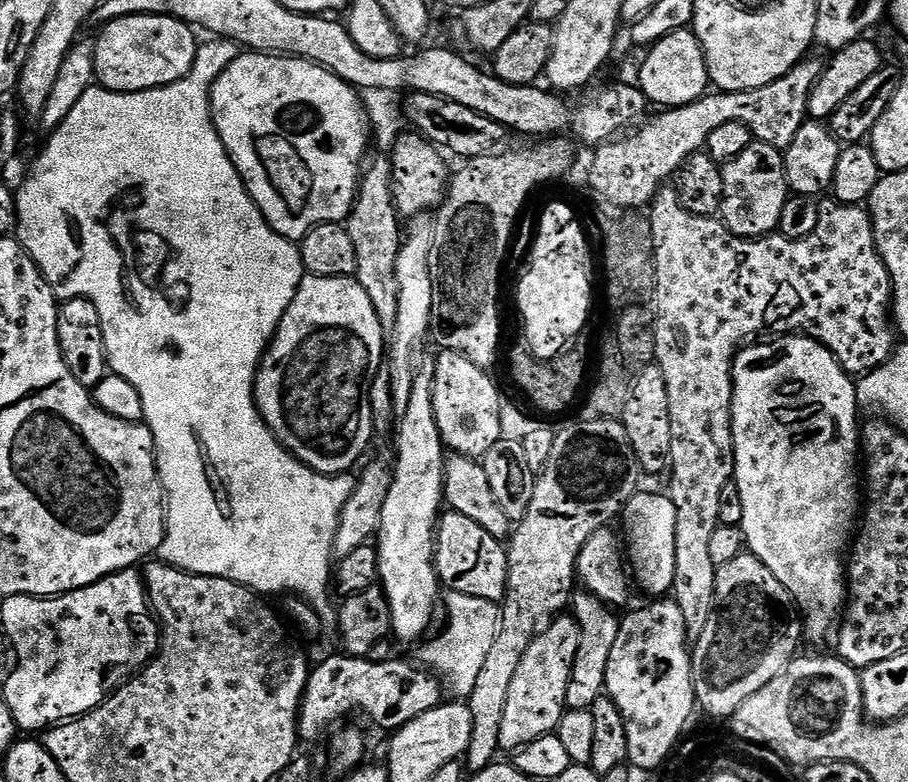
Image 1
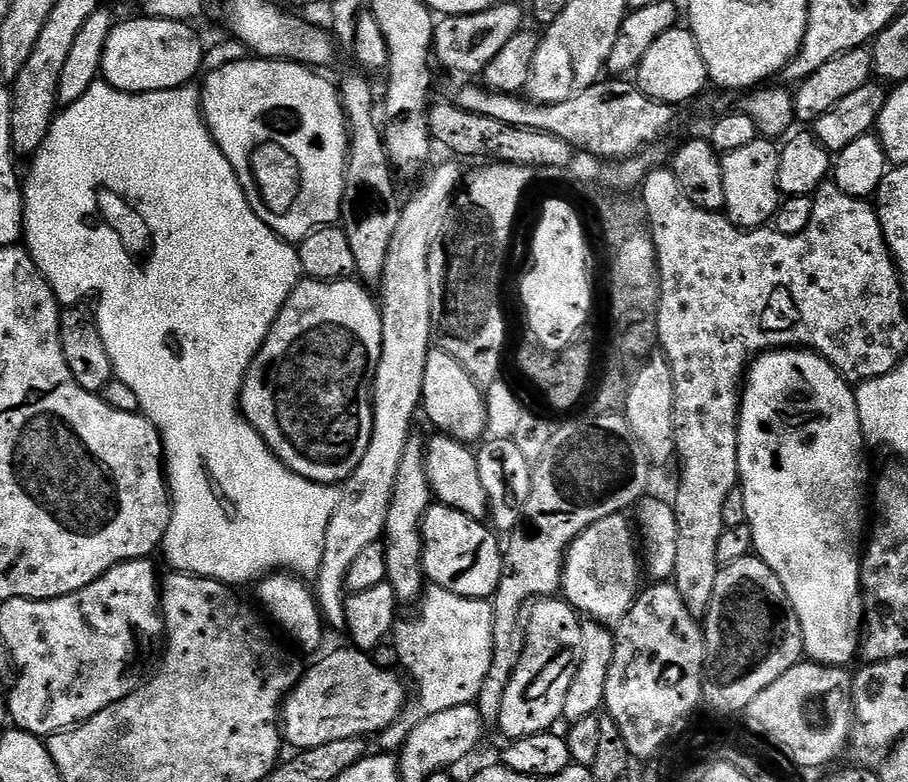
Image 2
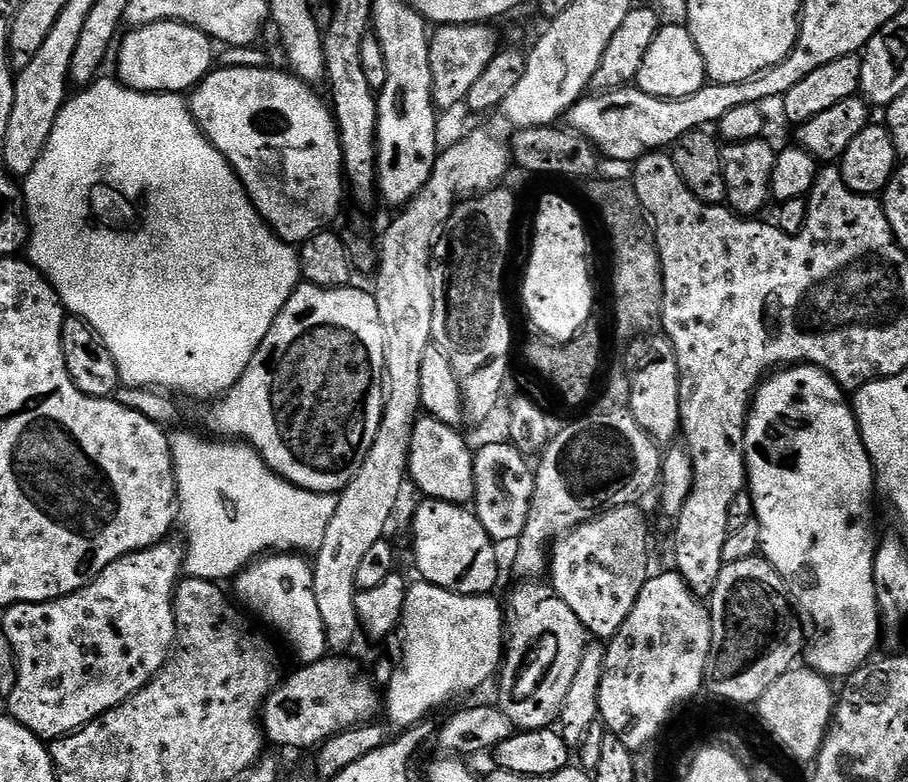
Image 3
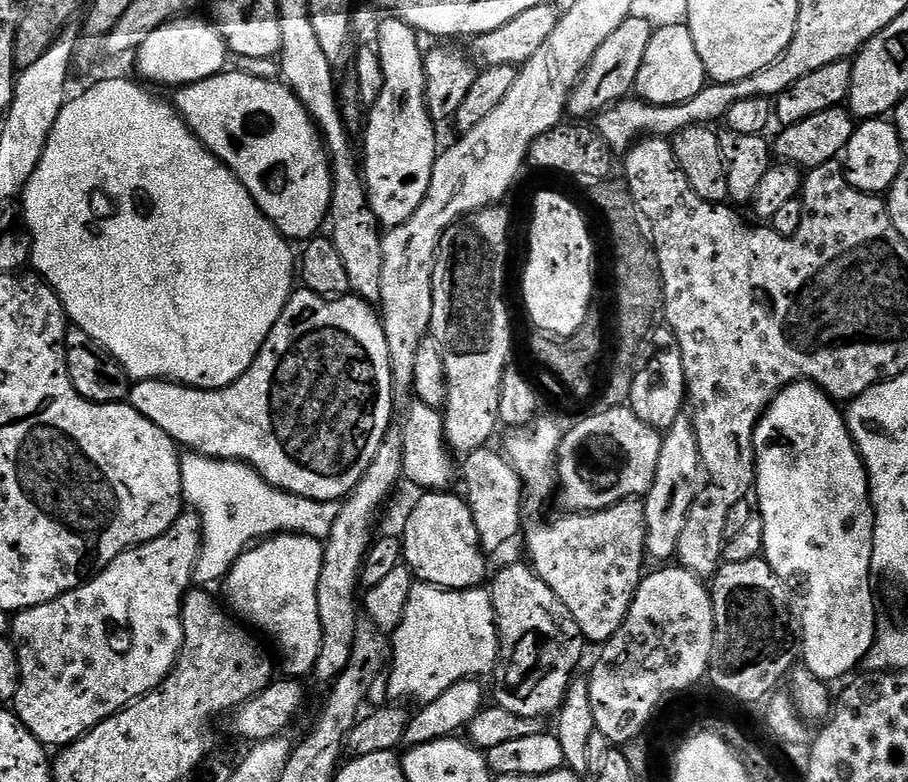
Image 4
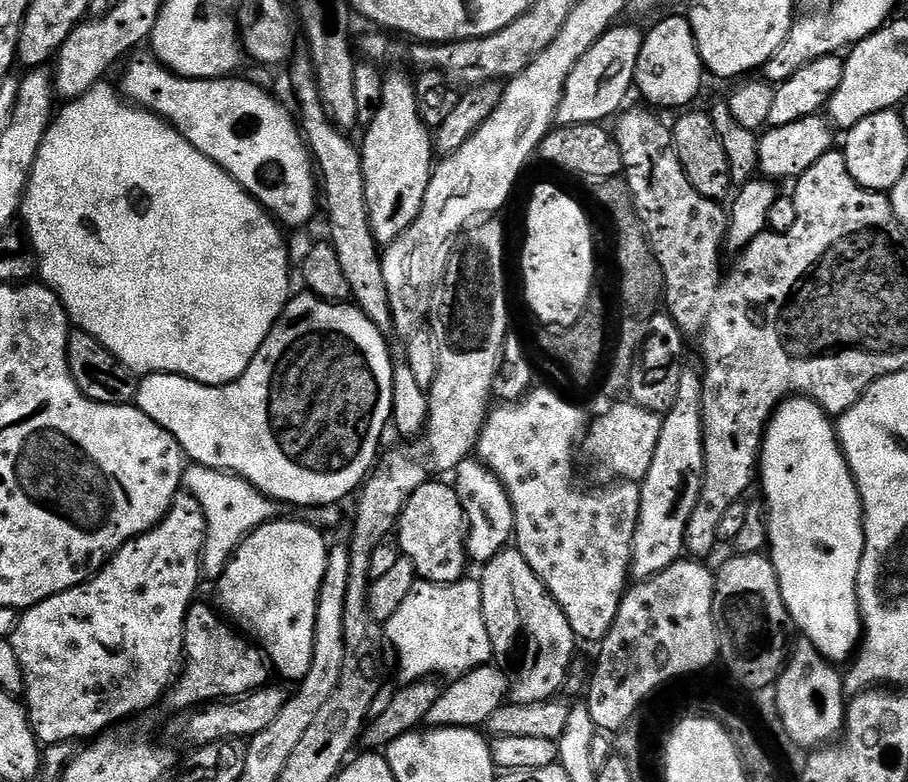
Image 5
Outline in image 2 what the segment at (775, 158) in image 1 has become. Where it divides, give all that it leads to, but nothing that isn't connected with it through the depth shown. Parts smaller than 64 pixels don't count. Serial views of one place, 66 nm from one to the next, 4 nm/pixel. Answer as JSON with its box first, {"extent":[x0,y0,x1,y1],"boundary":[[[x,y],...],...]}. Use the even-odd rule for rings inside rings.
{"extent":[720,138,782,229],"boundary":[[[757,138],[754,142],[750,142],[750,146],[742,146],[742,150],[734,150],[733,152],[723,153],[720,165],[722,166],[722,186],[726,186],[726,202],[724,203],[723,211],[726,213],[728,220],[732,224],[736,224],[739,228],[754,229],[763,228],[775,217],[776,212],[780,208],[782,193],[780,187],[776,184],[778,182],[778,162],[780,161],[780,148],[777,147],[771,139]]]}

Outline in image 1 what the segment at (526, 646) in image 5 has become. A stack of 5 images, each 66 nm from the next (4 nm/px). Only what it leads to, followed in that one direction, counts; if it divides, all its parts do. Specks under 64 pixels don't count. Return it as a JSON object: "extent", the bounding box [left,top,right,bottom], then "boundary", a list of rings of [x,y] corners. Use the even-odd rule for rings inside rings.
{"extent":[500,614,580,750],"boundary":[[[568,614],[557,615],[532,639],[530,650],[526,650],[522,658],[522,666],[518,666],[518,674],[514,674],[510,694],[506,694],[506,714],[502,714],[500,735],[501,749],[519,750],[534,742],[534,738],[542,738],[557,731],[566,711],[566,686],[570,682],[579,645],[580,627]]]}

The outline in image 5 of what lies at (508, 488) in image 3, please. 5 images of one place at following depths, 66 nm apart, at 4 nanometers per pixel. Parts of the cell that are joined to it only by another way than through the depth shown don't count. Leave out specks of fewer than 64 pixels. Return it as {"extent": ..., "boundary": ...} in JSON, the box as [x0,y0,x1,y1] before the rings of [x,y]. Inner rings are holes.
{"extent":[454,458,516,566],"boundary":[[[469,458],[456,467],[454,487],[462,502],[464,522],[468,526],[469,561],[477,566],[489,564],[514,540],[516,527],[510,494],[503,482],[489,468],[486,468],[484,461],[479,458]]]}

